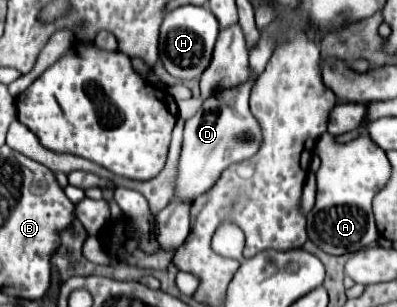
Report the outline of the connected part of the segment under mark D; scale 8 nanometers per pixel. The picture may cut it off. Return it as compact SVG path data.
M253 82L229 88L209 98L203 108L185 122L183 146L175 176L173 198L179 202L193 202L197 196L211 190L225 168L251 158L261 146L261 128L249 110L249 92Z

